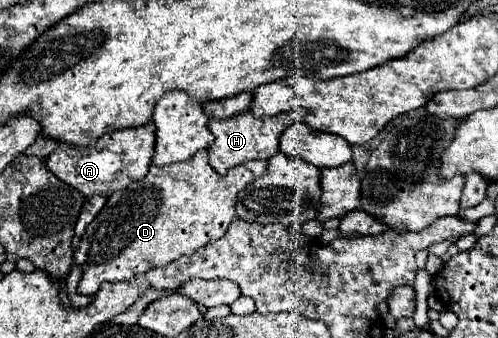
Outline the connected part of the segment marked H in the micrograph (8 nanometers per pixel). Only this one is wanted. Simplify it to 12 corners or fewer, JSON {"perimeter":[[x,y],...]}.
{"perimeter":[[304,108],[254,118],[210,120],[208,148],[220,174],[278,152],[280,134]]}

